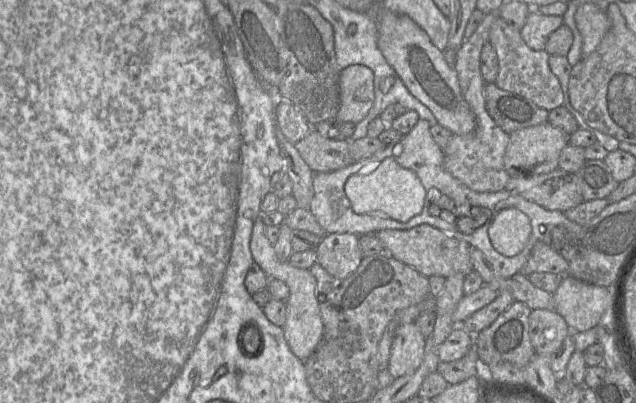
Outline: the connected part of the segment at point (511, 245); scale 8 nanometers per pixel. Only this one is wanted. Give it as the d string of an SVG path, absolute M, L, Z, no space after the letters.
M504 209L492 219L488 229L494 249L505 257L518 255L529 242L531 232L528 217L518 209Z

